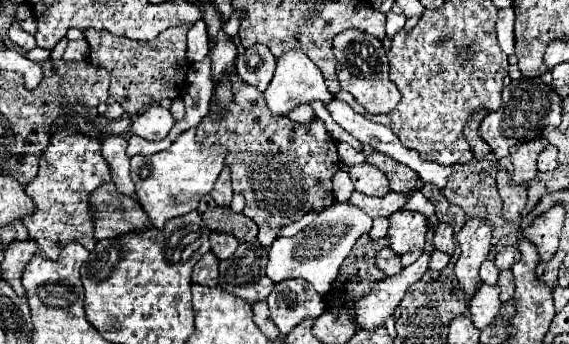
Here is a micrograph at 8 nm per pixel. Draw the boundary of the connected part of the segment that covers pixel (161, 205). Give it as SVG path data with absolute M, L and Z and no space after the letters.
M189 128L167 150L153 156L133 156L131 178L137 186L139 202L149 214L153 226L161 230L167 220L197 210L199 200L213 190L215 180L225 166L227 154L229 150L223 144L199 144L195 128Z

